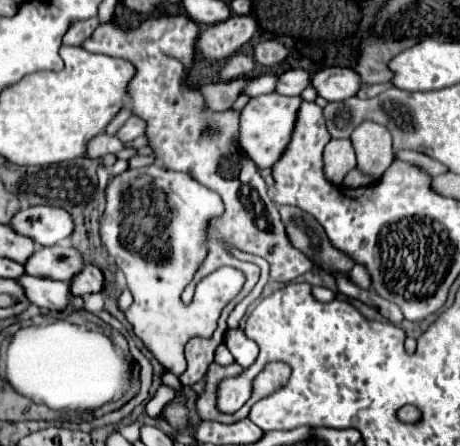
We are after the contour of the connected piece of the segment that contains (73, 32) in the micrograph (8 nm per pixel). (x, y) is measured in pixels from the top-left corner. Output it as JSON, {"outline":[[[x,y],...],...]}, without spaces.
{"outline":[[[87,18],[83,22],[73,22],[67,30],[67,34],[63,36],[63,44],[69,44],[69,46],[81,46],[81,42],[85,38],[91,36],[91,32],[99,26],[99,18]]]}

